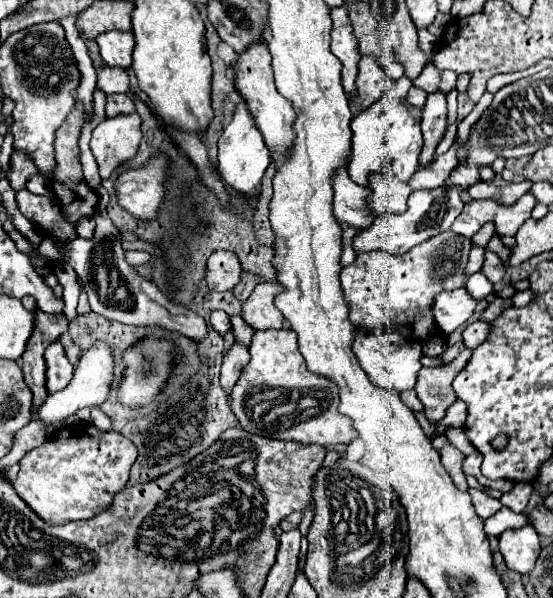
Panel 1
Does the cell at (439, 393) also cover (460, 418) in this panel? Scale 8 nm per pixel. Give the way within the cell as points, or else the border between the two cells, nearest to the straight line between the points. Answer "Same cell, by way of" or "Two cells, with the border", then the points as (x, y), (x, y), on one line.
Two cells, with the border (436, 424), (440, 420), (442, 420), (442, 418), (444, 418), (446, 412), (450, 409), (450, 406), (452, 406), (452, 404), (455, 404), (456, 400)

